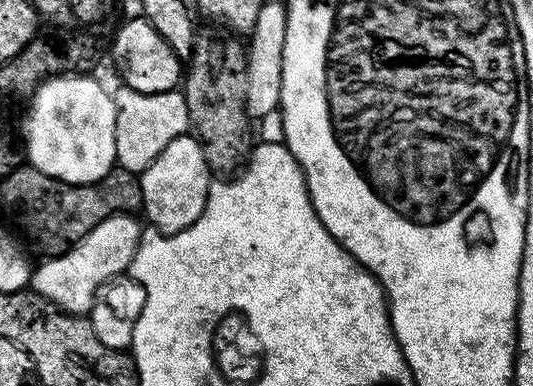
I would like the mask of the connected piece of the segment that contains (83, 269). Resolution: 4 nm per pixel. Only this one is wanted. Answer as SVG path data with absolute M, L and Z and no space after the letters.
M129 213L108 216L72 248L48 258L48 261L40 265L32 276L31 289L55 303L61 311L69 315L82 316L89 313L99 293L98 288L108 278L116 275L119 277L127 271L143 230L143 225L136 218Z

